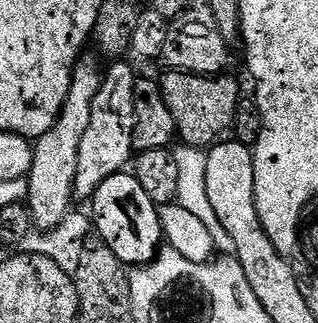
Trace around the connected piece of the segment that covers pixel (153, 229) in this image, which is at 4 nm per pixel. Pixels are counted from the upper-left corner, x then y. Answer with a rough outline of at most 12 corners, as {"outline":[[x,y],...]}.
{"outline":[[131,173],[91,200],[96,238],[136,269],[162,250],[161,212]]}

